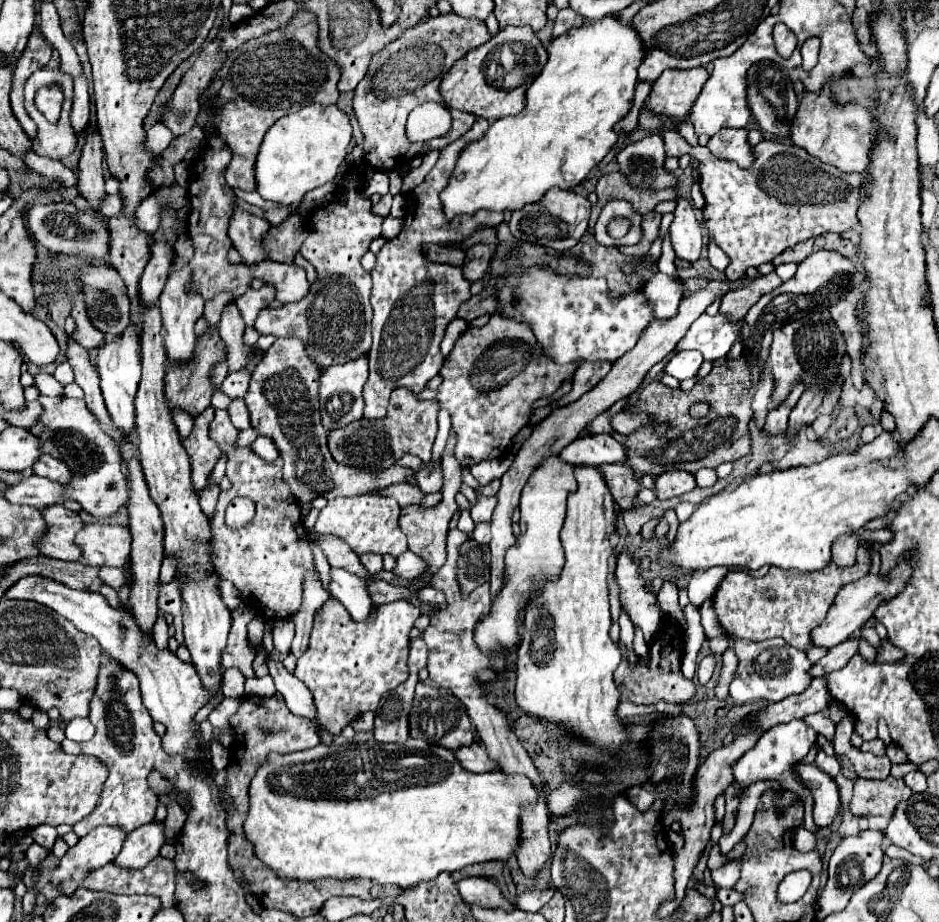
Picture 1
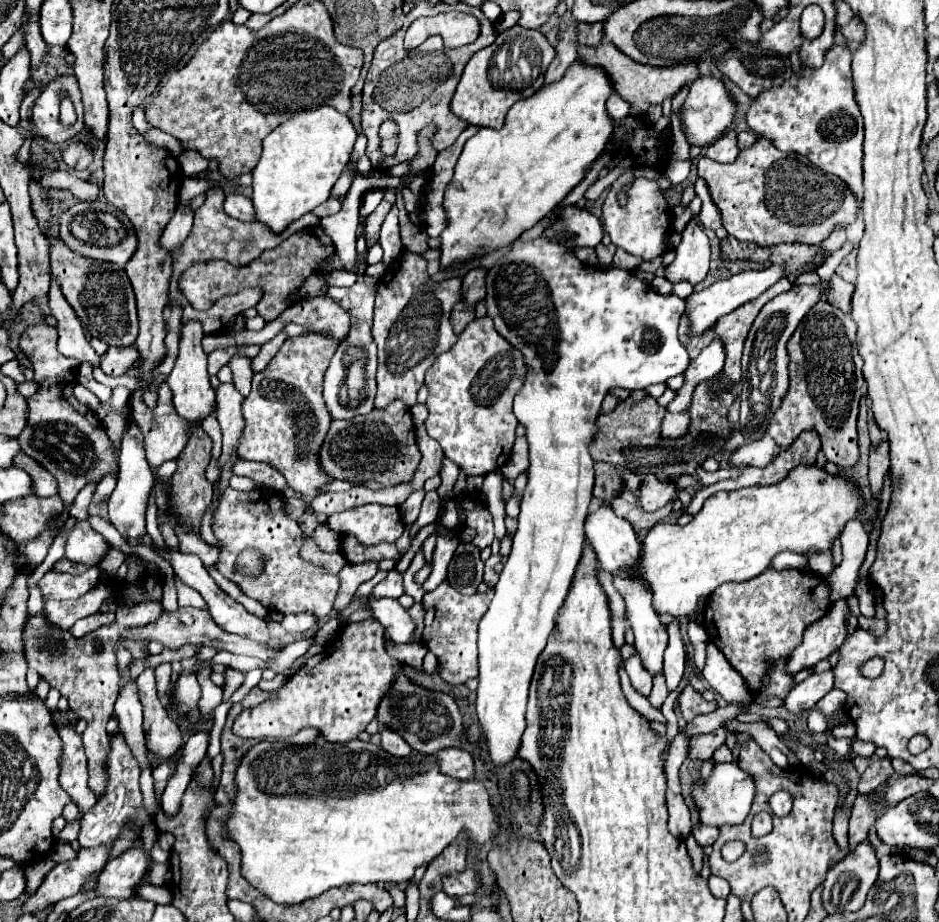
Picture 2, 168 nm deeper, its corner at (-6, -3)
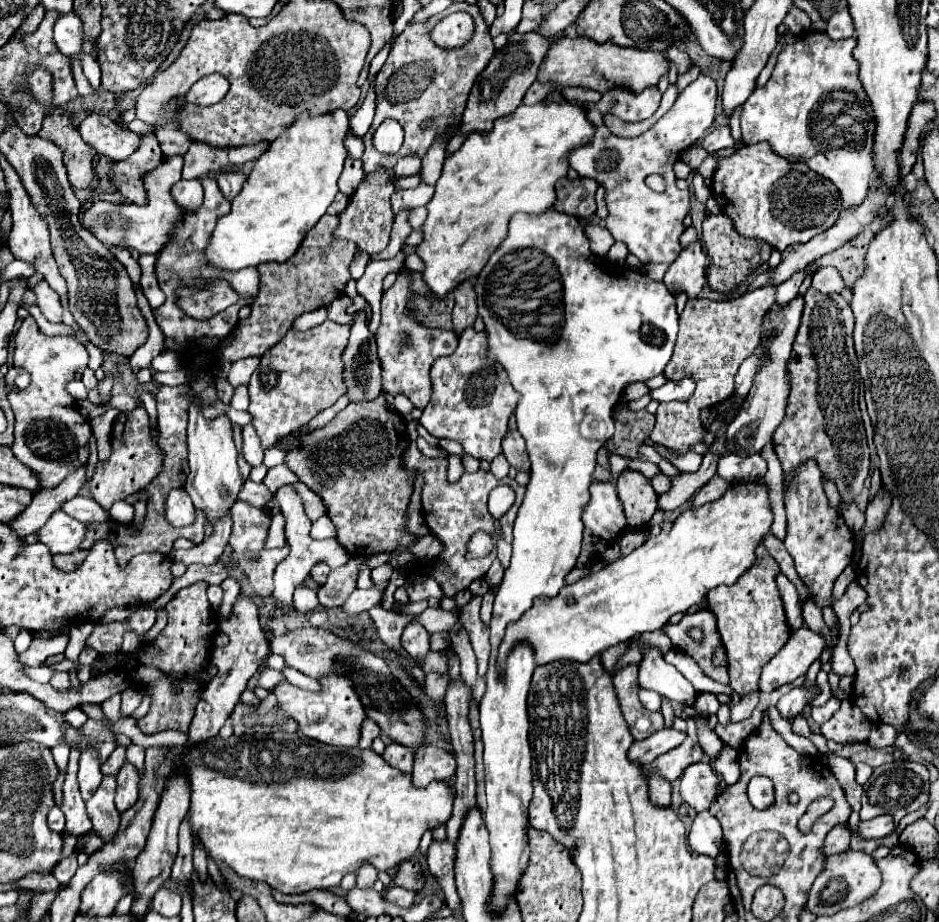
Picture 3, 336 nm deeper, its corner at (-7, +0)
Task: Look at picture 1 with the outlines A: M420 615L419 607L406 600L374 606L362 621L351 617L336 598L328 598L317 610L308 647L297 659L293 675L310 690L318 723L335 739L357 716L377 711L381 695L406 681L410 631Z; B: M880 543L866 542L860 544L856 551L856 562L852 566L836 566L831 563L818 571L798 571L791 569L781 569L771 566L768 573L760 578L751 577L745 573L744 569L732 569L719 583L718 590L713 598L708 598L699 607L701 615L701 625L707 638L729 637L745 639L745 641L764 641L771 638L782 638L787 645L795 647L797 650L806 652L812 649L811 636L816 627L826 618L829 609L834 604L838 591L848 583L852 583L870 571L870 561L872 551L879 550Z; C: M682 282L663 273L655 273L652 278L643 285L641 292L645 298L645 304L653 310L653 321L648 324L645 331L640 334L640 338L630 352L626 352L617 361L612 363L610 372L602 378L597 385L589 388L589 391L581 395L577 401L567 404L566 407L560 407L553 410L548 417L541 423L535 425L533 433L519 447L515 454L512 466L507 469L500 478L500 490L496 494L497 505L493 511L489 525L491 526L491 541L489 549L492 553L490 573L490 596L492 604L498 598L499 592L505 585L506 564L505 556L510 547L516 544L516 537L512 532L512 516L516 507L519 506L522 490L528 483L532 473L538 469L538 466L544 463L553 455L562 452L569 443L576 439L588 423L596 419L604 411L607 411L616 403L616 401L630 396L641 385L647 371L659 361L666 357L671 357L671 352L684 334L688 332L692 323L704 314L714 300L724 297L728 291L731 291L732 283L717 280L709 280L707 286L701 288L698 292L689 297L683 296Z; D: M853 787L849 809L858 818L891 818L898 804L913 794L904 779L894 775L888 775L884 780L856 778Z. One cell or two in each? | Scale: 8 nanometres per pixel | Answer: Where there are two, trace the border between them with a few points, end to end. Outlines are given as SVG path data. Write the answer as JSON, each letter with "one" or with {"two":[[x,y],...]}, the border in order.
{"A":"one","B":{"two":[[713,598],[713,608],[717,614],[717,619],[729,634]]},"C":{"two":[[683,296],[678,304],[676,313],[667,319],[653,320]]},"D":"one"}

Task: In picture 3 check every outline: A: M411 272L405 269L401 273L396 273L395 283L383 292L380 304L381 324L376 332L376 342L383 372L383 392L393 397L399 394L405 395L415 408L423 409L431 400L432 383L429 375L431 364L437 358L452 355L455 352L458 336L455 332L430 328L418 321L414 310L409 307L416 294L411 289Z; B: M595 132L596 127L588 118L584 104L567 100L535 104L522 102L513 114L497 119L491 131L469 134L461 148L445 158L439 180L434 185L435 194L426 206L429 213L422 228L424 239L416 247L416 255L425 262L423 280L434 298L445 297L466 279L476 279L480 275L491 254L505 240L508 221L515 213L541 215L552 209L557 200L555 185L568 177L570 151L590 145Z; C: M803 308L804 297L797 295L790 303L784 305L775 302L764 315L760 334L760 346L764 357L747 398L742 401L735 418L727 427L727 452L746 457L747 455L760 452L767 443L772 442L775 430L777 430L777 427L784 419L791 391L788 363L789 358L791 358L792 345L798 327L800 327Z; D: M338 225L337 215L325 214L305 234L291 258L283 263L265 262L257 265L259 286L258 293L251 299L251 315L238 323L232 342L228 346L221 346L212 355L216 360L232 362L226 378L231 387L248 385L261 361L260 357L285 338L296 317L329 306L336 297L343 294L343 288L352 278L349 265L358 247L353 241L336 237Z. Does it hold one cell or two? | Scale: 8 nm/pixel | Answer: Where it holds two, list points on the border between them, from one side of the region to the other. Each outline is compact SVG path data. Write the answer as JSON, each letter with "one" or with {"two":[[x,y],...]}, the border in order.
{"A":"one","B":"one","C":"one","D":{"two":[[259,358],[257,356],[248,356],[232,362]]}}

